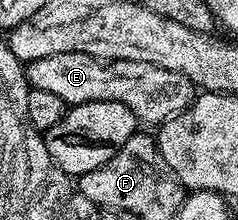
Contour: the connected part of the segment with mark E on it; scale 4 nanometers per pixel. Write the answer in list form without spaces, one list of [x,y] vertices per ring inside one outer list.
[[[82,52],[51,54],[47,58],[28,61],[25,78],[30,88],[48,90],[63,98],[67,106],[96,100],[123,102],[123,106],[130,108],[142,125],[159,126],[182,112],[195,99],[195,85],[175,70],[160,68],[151,62],[96,60],[91,54]]]

